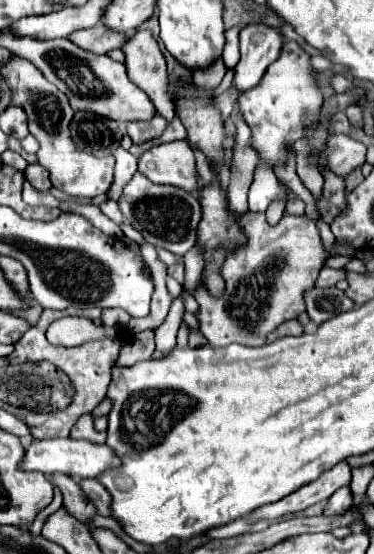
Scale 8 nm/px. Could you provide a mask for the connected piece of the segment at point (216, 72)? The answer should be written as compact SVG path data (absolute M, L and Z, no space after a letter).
M218 58L216 62L212 62L212 66L208 66L208 70L196 70L194 76L192 76L192 80L200 88L216 88L222 82L224 74L226 74L224 60Z

